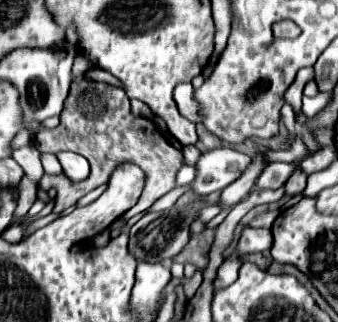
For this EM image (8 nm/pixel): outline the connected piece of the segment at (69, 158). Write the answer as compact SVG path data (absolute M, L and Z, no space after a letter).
M58 152L56 154L62 168L64 168L64 174L74 180L74 182L80 182L88 177L90 173L89 162L83 156L74 152Z

